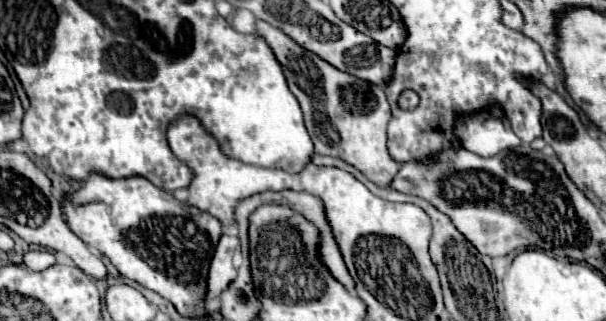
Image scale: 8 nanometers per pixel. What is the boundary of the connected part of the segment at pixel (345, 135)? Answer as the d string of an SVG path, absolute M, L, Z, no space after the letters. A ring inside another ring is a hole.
M257 21L257 35L265 37L285 71L289 89L303 109L305 127L315 145L315 153L351 163L379 187L391 185L401 165L387 151L387 123L391 119L391 109L383 89L335 69L315 53L301 49L293 39L285 37L285 33L265 21Z

